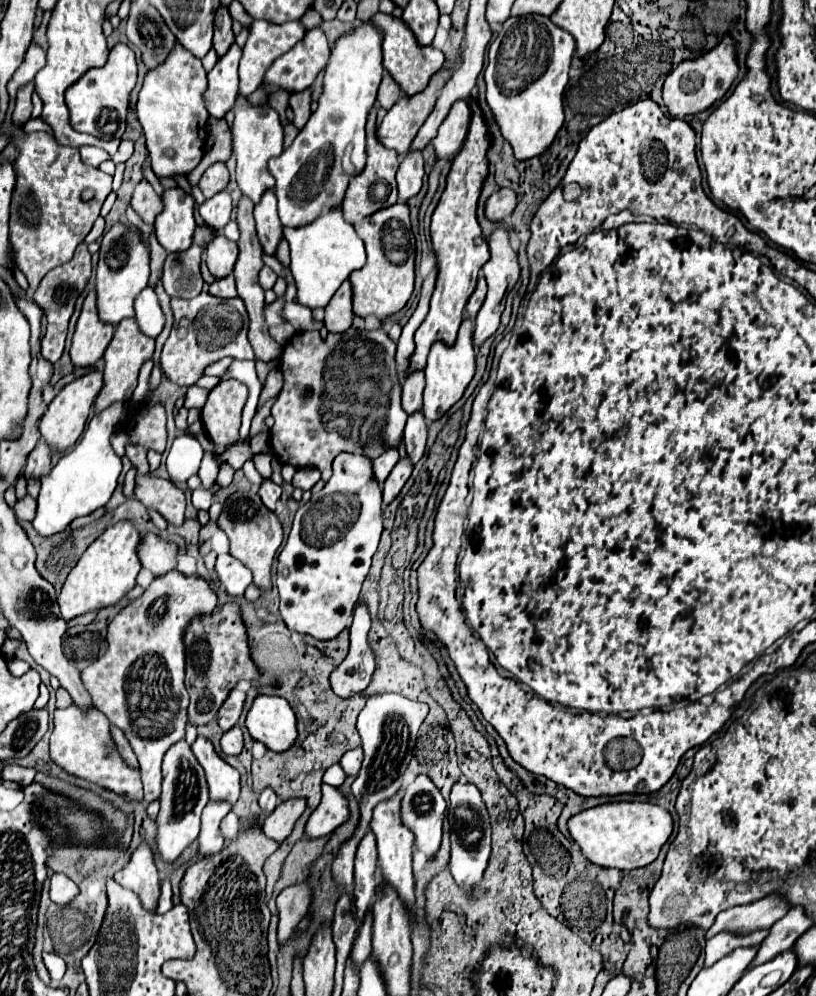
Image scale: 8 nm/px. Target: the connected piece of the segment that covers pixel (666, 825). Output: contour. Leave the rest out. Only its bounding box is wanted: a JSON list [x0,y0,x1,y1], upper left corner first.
[568,801,672,871]

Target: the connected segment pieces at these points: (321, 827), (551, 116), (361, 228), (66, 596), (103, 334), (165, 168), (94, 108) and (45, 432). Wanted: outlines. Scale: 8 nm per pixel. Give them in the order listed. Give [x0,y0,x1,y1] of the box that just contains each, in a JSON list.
[[304,785,348,839],[486,15,574,159],[350,203,414,319],[60,521,142,621],[70,291,114,367],[136,41,208,177],[66,43,136,139],[38,369,102,453]]

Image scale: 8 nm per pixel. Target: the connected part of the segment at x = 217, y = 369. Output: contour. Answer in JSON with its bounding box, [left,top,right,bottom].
[206,357,232,375]

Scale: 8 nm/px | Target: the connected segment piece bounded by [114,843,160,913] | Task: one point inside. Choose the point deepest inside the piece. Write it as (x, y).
(140, 875)

